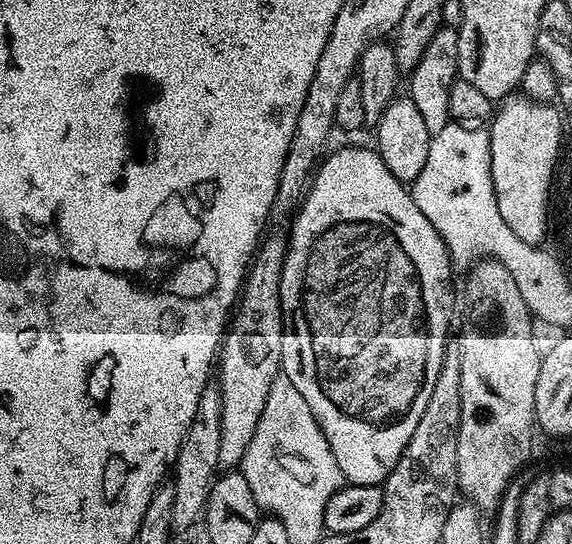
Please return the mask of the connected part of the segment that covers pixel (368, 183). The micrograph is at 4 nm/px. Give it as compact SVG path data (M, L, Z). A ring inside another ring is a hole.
M372 147L341 148L338 152L329 154L330 152L316 165L311 183L292 217L293 225L289 228L289 236L287 235L285 261L279 282L283 322L281 372L289 379L291 386L295 386L299 394L303 394L307 406L311 406L311 414L315 414L315 422L319 422L319 430L323 438L327 438L327 446L331 446L331 454L335 454L335 462L339 462L339 470L346 481L351 484L380 485L391 474L391 470L395 470L407 442L411 442L411 434L415 434L415 426L419 426L419 418L423 418L423 410L427 410L431 390L435 390L445 349L450 343L449 319L453 316L455 271L450 264L443 238L423 216L418 206L415 206L410 189L395 178L391 170L387 170L377 151Z

